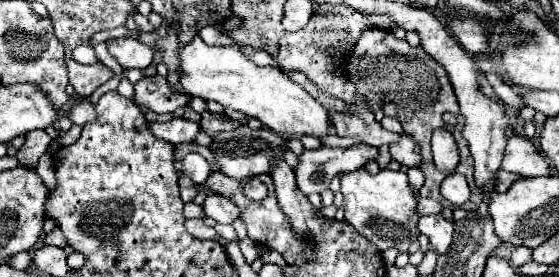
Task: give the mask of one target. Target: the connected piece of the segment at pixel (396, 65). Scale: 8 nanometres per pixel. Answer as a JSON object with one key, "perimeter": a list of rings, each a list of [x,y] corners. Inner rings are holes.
{"perimeter":[[[384,32],[382,38],[372,42],[366,48],[366,76],[358,76],[358,72],[346,72],[350,74],[350,80],[354,82],[356,90],[366,96],[370,110],[378,110],[382,108],[384,116],[392,116],[396,120],[400,120],[400,124],[404,126],[404,132],[408,136],[412,136],[416,140],[416,144],[420,146],[422,152],[422,172],[426,176],[424,186],[420,188],[420,196],[424,198],[434,198],[438,200],[442,206],[450,206],[454,208],[442,194],[440,194],[440,182],[444,180],[444,172],[438,172],[432,156],[430,156],[430,138],[432,132],[436,128],[446,128],[446,124],[442,122],[442,114],[444,112],[452,112],[456,114],[456,118],[460,120],[460,106],[458,100],[454,96],[454,88],[450,84],[450,78],[446,76],[444,68],[426,52],[422,52],[420,46],[410,46],[406,40],[384,40]]]}

